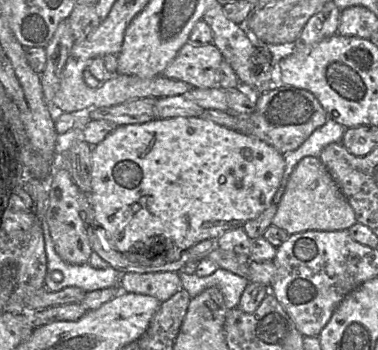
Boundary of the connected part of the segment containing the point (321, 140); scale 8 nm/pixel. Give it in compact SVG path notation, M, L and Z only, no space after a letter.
M328 119L324 125L314 130L301 146L283 155L285 170L279 188L272 200L276 207L278 207L284 194L290 174L298 162L307 156L319 157L322 150L331 143L341 143L346 129L333 119Z

